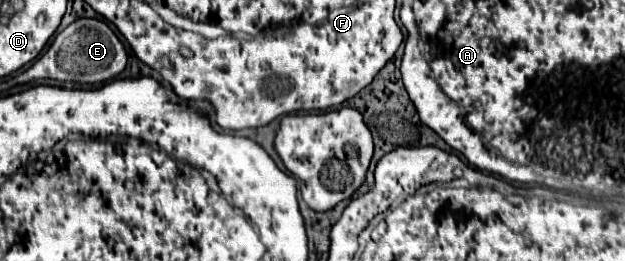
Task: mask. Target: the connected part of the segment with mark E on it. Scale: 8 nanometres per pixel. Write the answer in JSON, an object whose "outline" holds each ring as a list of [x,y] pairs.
{"outline":[[[77,19],[67,29],[63,29],[53,45],[47,49],[43,59],[39,59],[31,69],[27,69],[27,83],[53,79],[59,83],[79,83],[79,85],[101,85],[117,77],[127,65],[127,53],[105,21],[99,19]]]}

